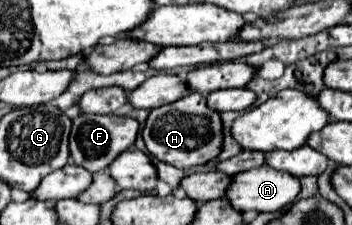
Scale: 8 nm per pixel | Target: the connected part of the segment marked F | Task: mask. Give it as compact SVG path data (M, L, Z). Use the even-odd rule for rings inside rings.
M81 114L73 120L73 130L71 130L71 162L77 166L83 166L89 172L99 172L107 168L121 152L129 150L135 144L139 132L139 122L127 116L117 116L117 114L107 114L107 116L97 116L97 114Z

